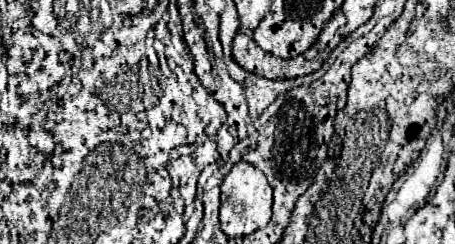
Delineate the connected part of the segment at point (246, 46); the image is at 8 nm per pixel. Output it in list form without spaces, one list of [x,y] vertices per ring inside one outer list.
[[[240,30],[232,42],[232,56],[242,68],[250,72],[250,38]]]

